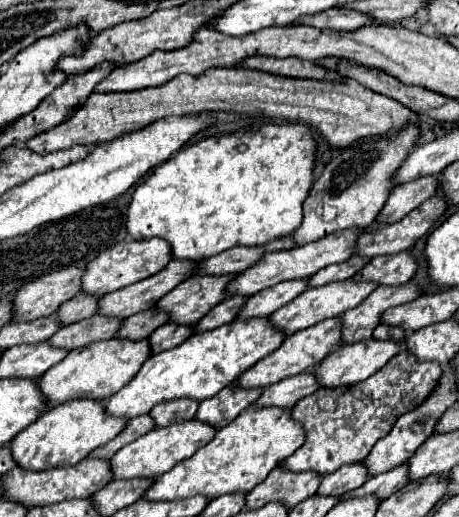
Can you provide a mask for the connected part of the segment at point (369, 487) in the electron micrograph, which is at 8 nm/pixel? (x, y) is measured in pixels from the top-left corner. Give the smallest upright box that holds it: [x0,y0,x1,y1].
[341,464,409,500]

